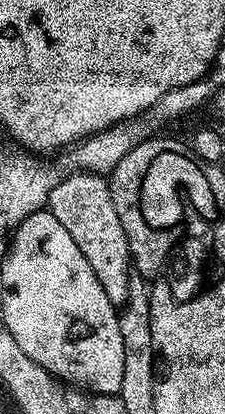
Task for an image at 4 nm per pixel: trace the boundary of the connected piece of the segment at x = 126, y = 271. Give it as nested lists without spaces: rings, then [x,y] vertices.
[[[71,173],[68,179],[60,183],[58,180],[48,191],[45,207],[53,213],[53,217],[57,217],[57,221],[61,221],[61,225],[65,225],[65,229],[69,229],[69,237],[77,241],[77,249],[85,253],[85,261],[89,261],[93,273],[97,273],[97,281],[101,281],[105,297],[109,297],[111,304],[119,309],[129,297],[133,278],[133,250],[107,182],[102,175]]]

